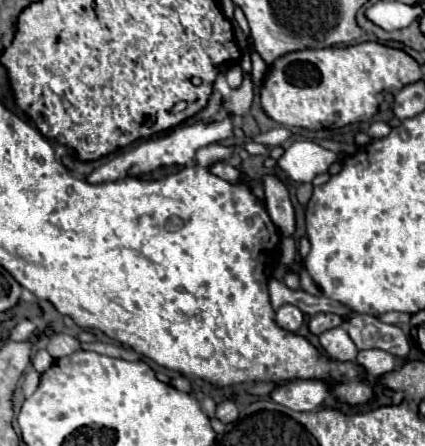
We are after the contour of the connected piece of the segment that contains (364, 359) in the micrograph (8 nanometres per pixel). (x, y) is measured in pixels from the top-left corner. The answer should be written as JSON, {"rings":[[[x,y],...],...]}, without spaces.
{"rings":[[[360,350],[356,362],[366,368],[366,372],[374,378],[394,370],[394,356],[384,350]]]}

